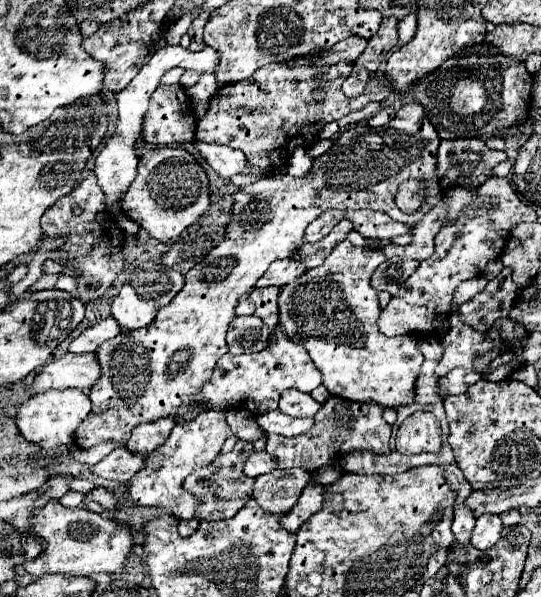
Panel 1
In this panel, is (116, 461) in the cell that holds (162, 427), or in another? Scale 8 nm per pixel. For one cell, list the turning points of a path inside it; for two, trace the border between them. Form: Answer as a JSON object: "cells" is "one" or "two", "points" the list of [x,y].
{"cells":"two","points":[[125,445],[126,449],[129,449],[132,453],[148,454]]}

